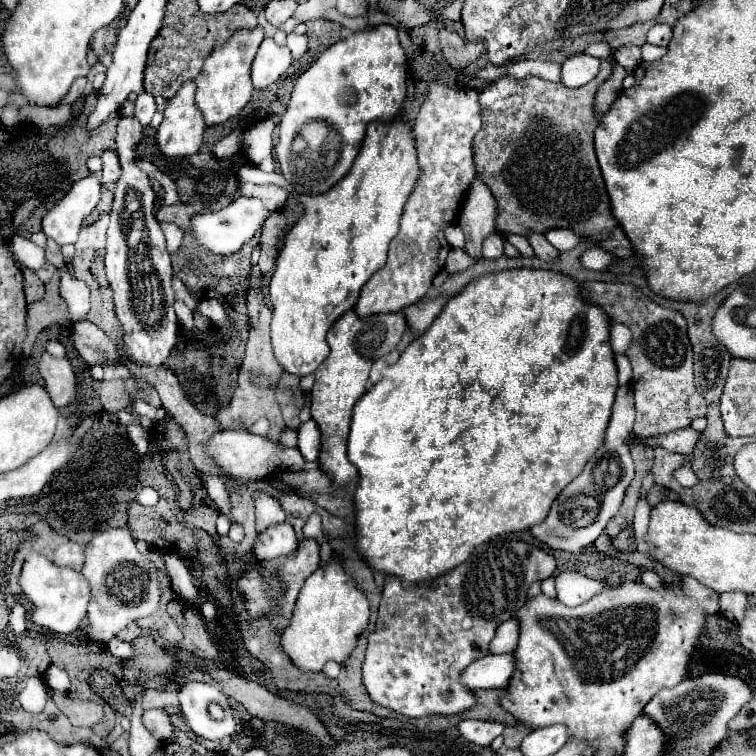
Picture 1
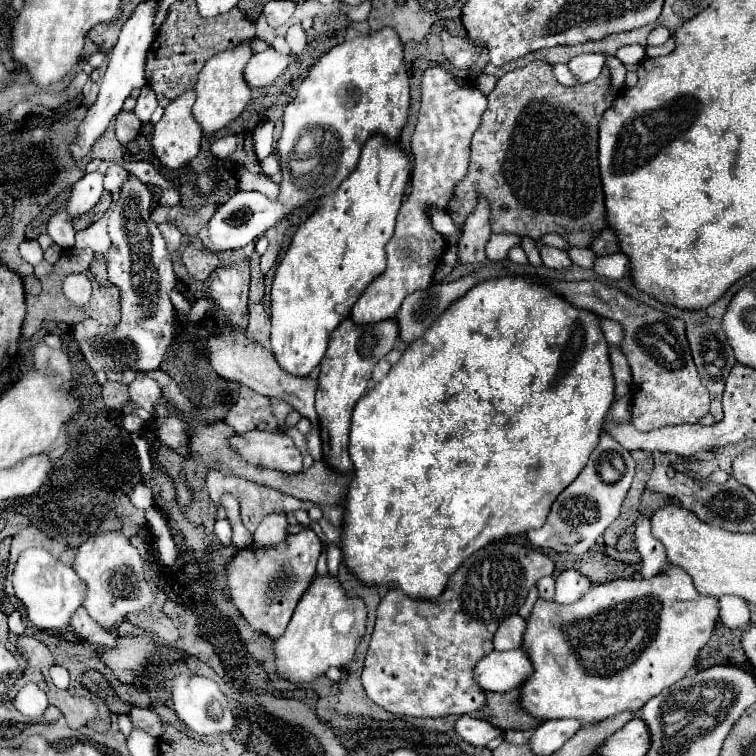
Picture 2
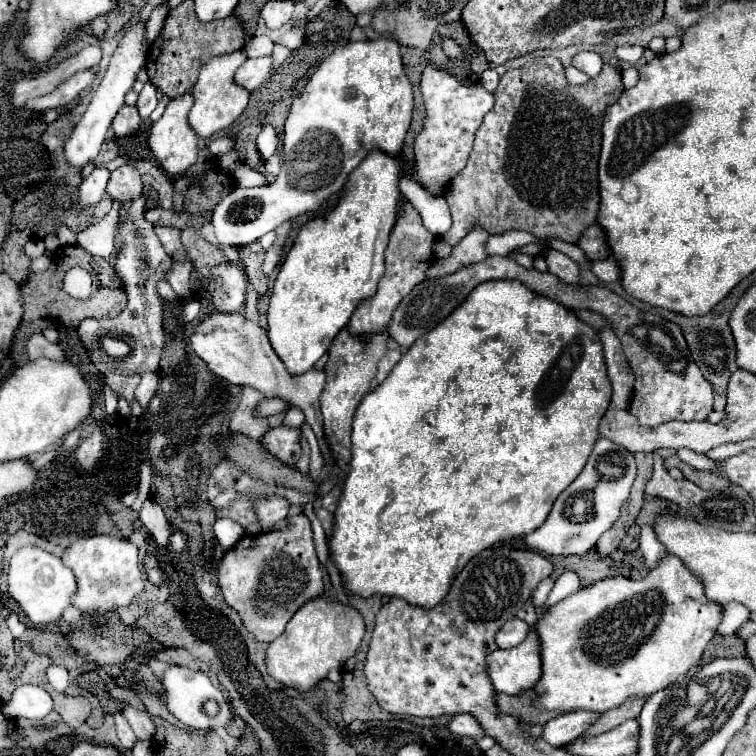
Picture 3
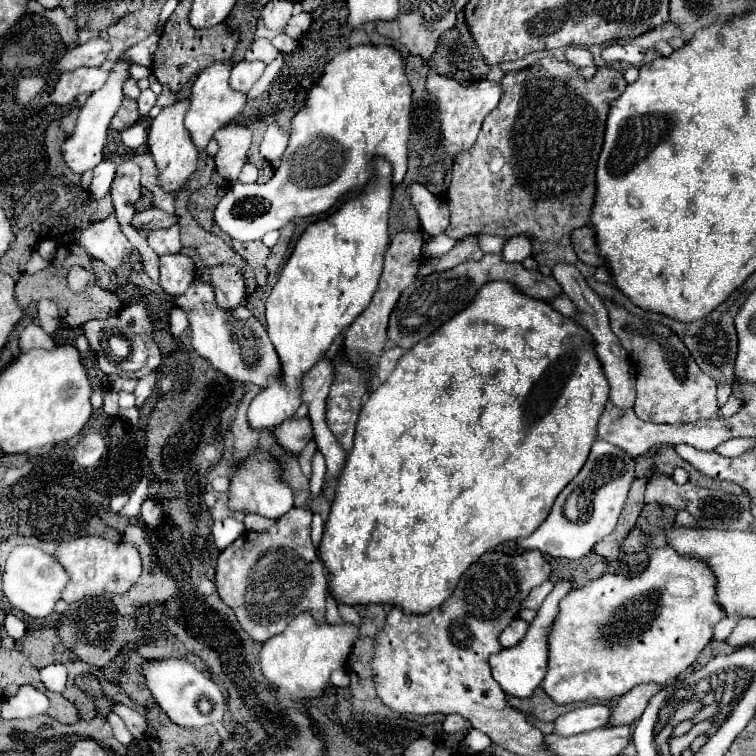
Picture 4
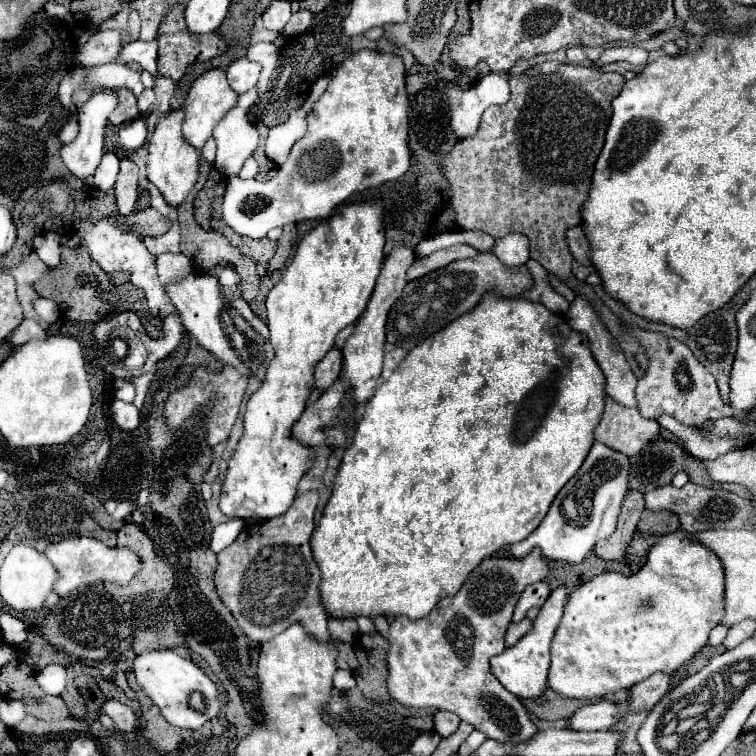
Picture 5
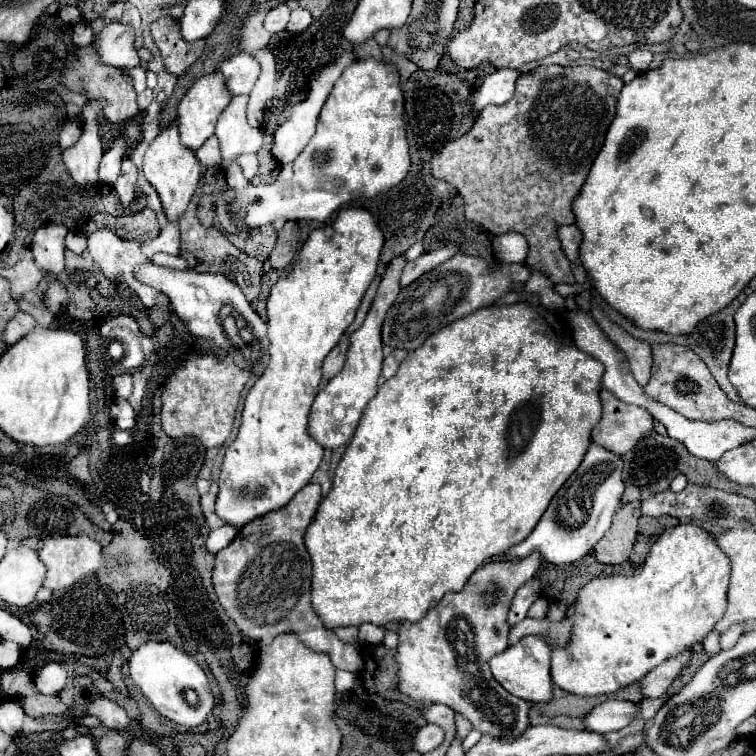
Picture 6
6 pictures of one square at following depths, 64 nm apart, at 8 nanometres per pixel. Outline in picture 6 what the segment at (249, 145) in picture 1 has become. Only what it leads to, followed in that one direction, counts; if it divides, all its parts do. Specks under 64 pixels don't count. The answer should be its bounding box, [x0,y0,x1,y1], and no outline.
[270,52,354,164]

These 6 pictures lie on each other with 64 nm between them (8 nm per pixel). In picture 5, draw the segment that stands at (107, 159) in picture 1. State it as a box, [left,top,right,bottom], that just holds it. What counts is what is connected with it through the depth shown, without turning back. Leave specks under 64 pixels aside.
[114,160,138,216]

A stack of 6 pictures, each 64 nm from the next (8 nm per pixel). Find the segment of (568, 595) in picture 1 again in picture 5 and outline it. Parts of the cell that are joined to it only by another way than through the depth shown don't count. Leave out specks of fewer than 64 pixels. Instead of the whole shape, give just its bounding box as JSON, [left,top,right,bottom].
[490,586,568,698]

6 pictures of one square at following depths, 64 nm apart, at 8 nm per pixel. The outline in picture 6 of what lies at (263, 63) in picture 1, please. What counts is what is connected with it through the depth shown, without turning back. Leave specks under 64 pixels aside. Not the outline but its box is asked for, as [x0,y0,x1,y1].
[218,54,260,94]

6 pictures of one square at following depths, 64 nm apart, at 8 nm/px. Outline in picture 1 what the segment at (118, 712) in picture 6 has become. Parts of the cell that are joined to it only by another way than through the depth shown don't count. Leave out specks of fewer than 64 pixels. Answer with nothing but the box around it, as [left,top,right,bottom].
[142,710,176,742]

